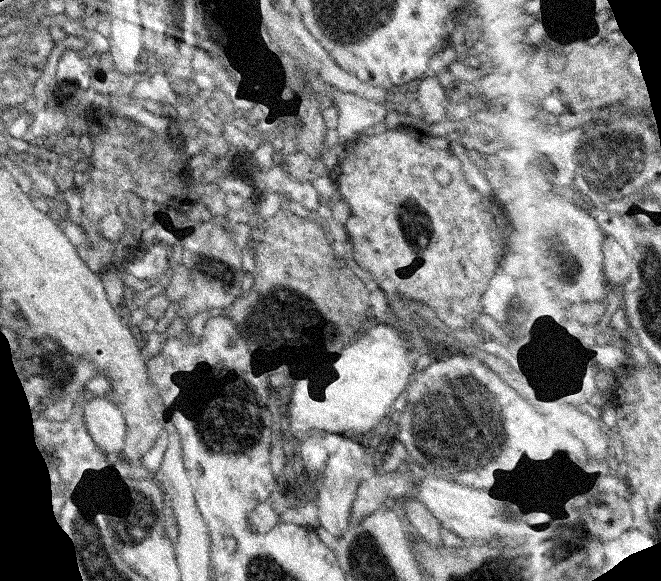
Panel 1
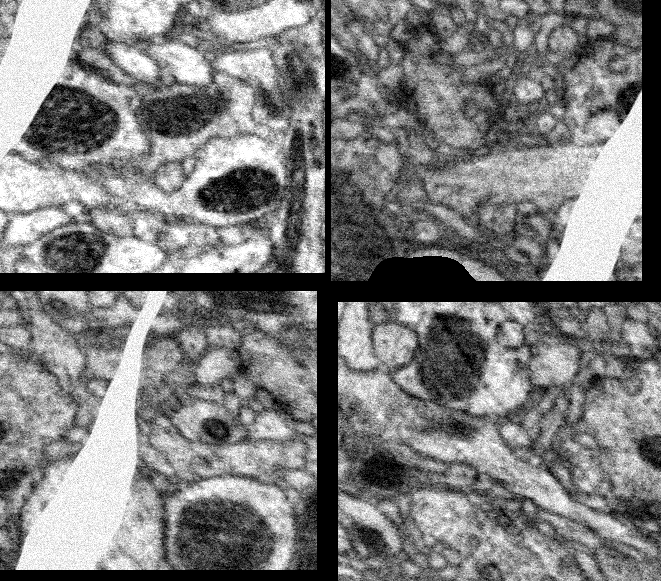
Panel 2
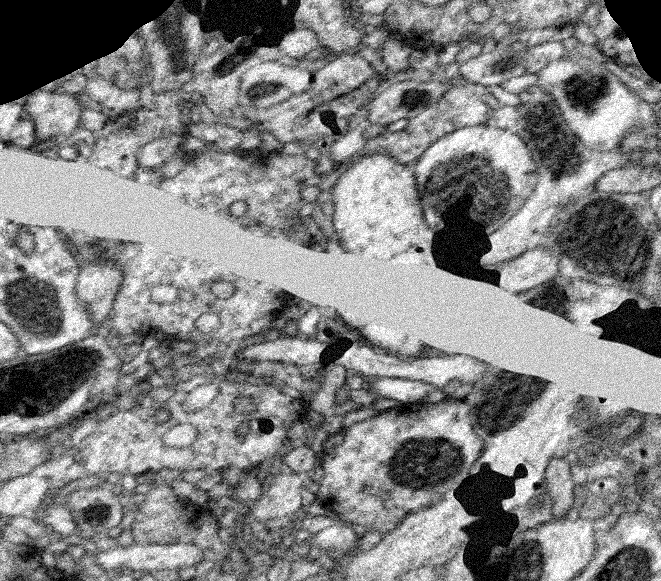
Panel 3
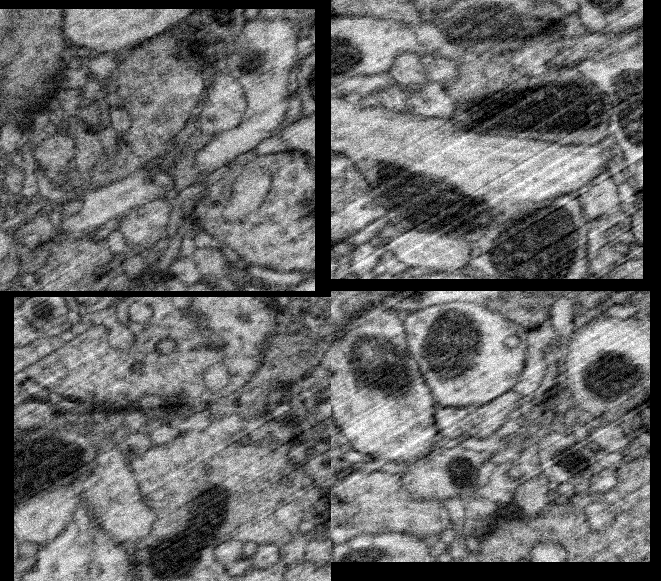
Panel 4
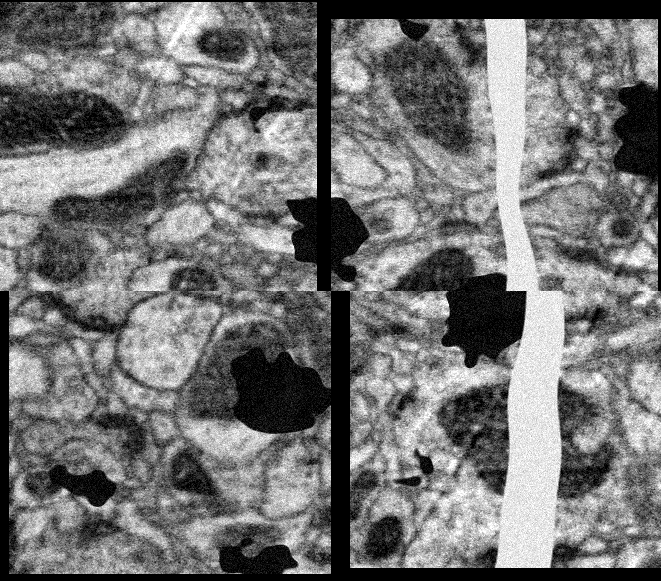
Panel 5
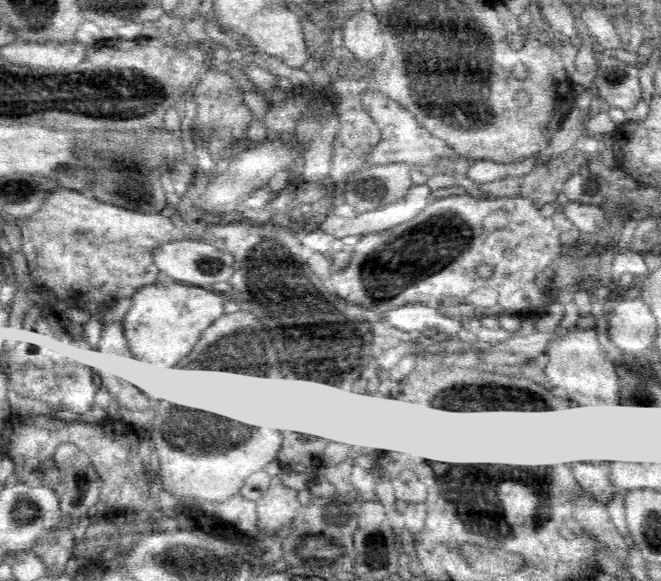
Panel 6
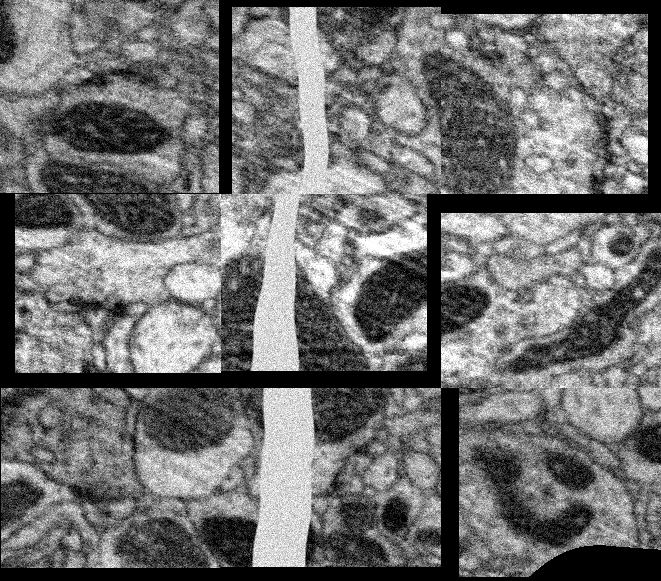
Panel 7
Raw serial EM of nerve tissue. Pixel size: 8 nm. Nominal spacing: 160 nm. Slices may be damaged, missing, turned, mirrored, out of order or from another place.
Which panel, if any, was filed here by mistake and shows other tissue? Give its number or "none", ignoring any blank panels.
none

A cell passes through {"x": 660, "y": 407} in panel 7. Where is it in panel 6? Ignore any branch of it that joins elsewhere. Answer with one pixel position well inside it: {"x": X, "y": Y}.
{"x": 633, "y": 328}

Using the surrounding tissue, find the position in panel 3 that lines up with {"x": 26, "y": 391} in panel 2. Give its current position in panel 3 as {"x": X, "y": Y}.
{"x": 275, "y": 177}

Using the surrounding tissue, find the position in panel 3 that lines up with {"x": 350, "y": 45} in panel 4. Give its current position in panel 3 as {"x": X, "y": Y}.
{"x": 521, "y": 561}

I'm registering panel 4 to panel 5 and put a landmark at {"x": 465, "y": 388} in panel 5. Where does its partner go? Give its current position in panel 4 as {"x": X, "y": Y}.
{"x": 209, "y": 474}

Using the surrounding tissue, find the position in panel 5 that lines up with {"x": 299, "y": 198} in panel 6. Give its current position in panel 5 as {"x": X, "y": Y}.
{"x": 270, "y": 216}

